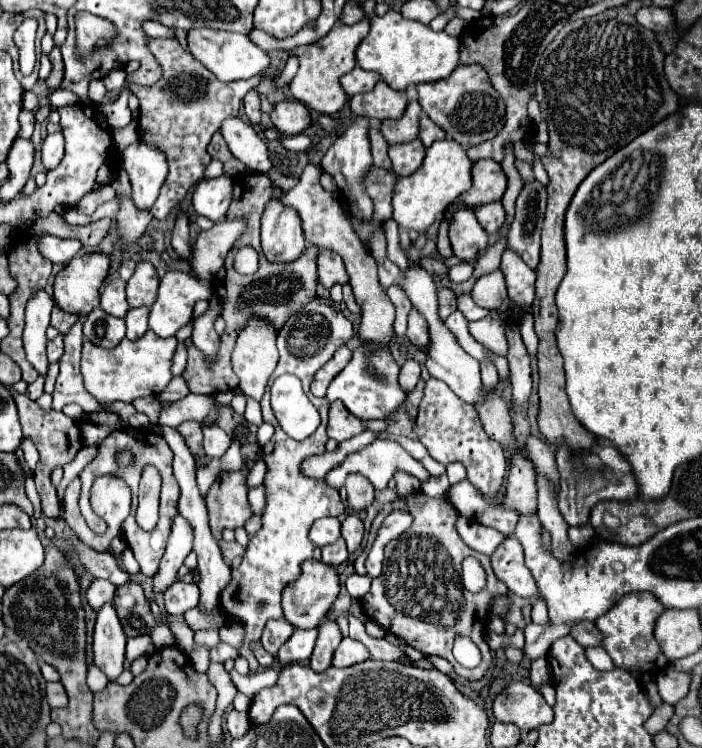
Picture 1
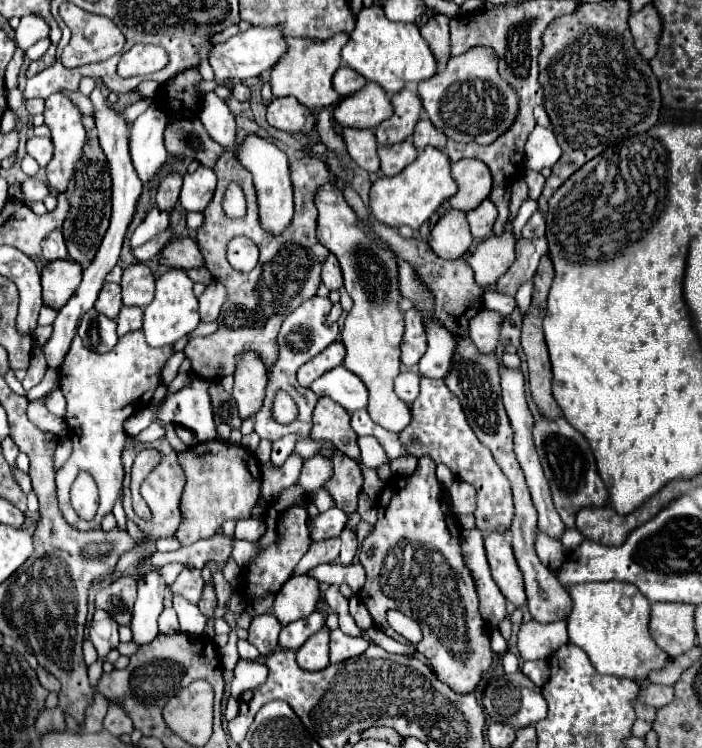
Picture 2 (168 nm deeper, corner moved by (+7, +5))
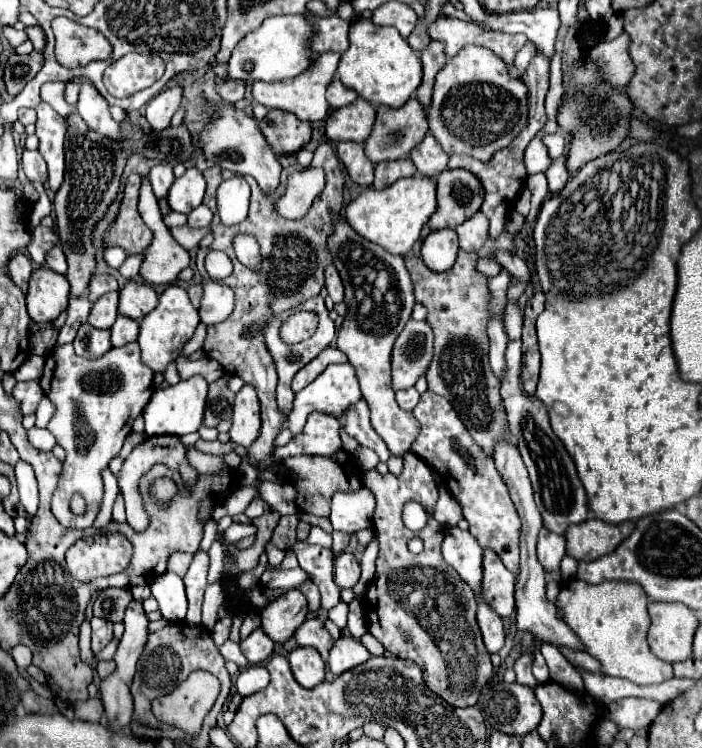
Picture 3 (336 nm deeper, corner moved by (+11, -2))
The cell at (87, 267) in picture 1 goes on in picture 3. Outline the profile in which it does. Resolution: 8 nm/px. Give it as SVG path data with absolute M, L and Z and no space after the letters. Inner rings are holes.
M39 267L29 279L27 311L37 323L49 323L67 309L69 281L65 275Z

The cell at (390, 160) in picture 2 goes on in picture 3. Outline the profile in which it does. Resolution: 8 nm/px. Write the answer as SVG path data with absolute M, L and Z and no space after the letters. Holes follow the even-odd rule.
M409 159L383 161L383 163L377 163L377 167L375 167L375 183L373 183L373 187L375 189L385 189L391 183L395 183L397 179L411 177L415 173L417 173L417 169L415 169L413 161L409 161Z

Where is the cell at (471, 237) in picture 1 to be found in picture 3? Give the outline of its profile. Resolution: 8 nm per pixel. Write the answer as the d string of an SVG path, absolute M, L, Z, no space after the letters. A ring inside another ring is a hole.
M455 229L431 231L421 247L421 259L433 271L447 271L453 267L459 251L459 239Z

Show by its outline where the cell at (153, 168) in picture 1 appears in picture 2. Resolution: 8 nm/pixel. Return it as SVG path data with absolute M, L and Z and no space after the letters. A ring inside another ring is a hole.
M155 96L151 106L131 124L131 160L141 182L149 182L169 156L163 146L163 132L167 122L169 114L157 106Z

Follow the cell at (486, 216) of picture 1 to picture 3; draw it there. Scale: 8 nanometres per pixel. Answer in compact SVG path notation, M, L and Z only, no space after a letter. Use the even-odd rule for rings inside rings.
M477 211L469 221L461 223L457 227L457 235L459 235L459 245L463 251L481 251L485 241L489 239L489 221L487 217Z

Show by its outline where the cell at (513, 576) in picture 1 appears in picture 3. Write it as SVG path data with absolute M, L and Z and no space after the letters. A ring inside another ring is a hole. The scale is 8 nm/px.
M493 549L483 553L483 597L501 615L509 617L515 611L515 575L503 565Z

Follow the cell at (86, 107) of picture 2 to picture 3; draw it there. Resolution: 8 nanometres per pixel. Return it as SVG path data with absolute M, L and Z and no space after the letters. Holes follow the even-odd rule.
M53 81L53 83L45 83L41 87L41 99L45 103L49 103L61 117L69 117L75 113L75 105L69 105L65 101L65 83L63 81Z

